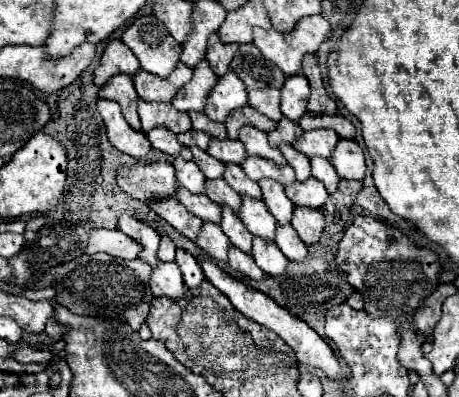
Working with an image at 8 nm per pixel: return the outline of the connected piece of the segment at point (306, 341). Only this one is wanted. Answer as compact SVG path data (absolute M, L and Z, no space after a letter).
M203 261L203 263L201 263L201 269L203 269L203 275L207 277L207 281L209 281L211 285L215 285L215 287L231 301L231 305L233 305L239 313L243 313L247 319L259 323L261 327L277 333L277 335L293 349L295 359L297 359L297 363L301 365L301 369L321 371L327 381L337 381L337 379L341 379L341 365L339 365L333 349L331 349L331 347L327 345L327 341L321 339L307 323L303 323L301 319L297 319L295 315L291 315L291 313L285 311L283 307L279 307L273 299L269 299L269 297L263 295L261 291L251 289L251 287L247 287L245 283L233 279L231 275L227 275L225 271L221 271L213 261Z

